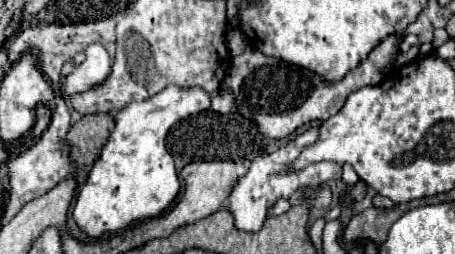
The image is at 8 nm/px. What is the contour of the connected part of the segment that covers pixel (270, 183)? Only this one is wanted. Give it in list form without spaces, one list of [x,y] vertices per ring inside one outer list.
[[[310,126],[308,130],[300,132],[294,140],[290,140],[286,146],[280,146],[278,150],[274,150],[274,152],[270,152],[266,156],[260,156],[258,160],[252,162],[248,174],[242,176],[236,182],[236,186],[230,192],[228,202],[226,202],[226,208],[234,214],[238,230],[258,232],[262,228],[264,220],[268,218],[268,210],[274,206],[276,200],[280,200],[280,198],[288,200],[300,188],[302,190],[318,188],[318,186],[324,186],[324,184],[328,184],[332,180],[340,180],[342,166],[336,164],[336,162],[316,162],[316,164],[310,164],[310,166],[300,168],[300,170],[290,168],[290,164],[300,156],[300,152],[304,148],[312,146],[318,140],[318,134],[320,134],[320,128],[318,126]]]

